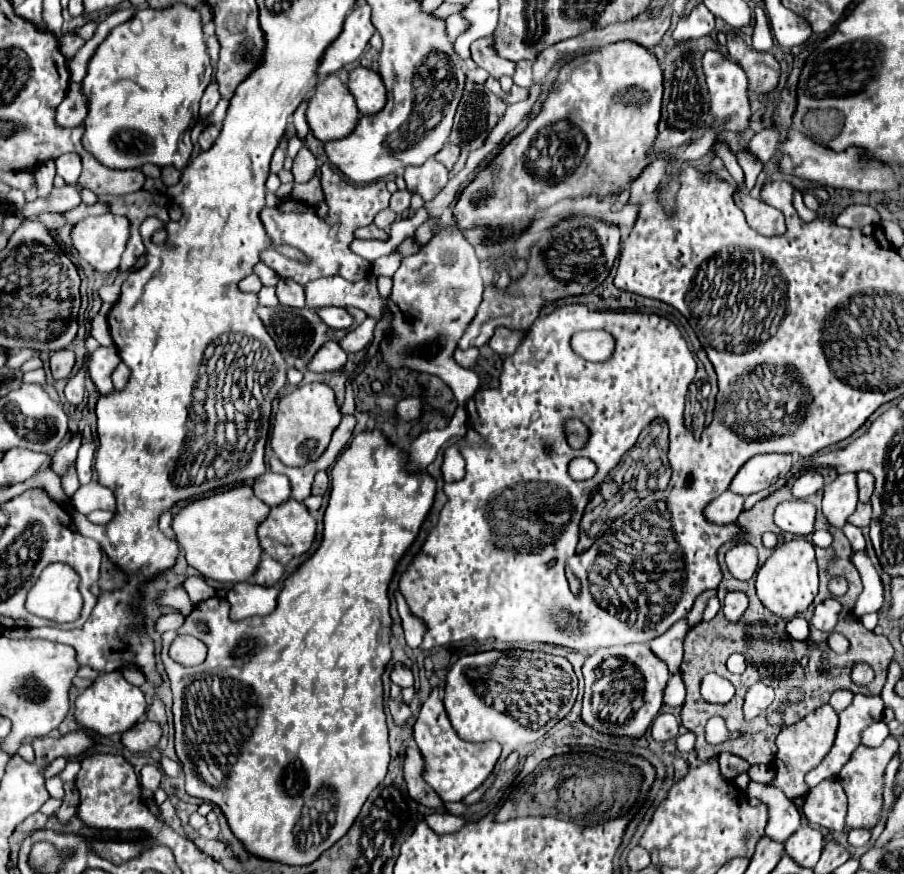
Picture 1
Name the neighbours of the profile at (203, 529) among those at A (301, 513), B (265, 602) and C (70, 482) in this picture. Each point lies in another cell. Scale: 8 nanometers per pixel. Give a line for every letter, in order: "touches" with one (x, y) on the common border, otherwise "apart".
A: touches (257, 533)
B: touches (241, 581)
C: apart

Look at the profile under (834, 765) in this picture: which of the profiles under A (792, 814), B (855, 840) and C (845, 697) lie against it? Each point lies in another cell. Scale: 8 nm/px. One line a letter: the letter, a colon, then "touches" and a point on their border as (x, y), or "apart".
A: apart
B: apart
C: touches (849, 705)

